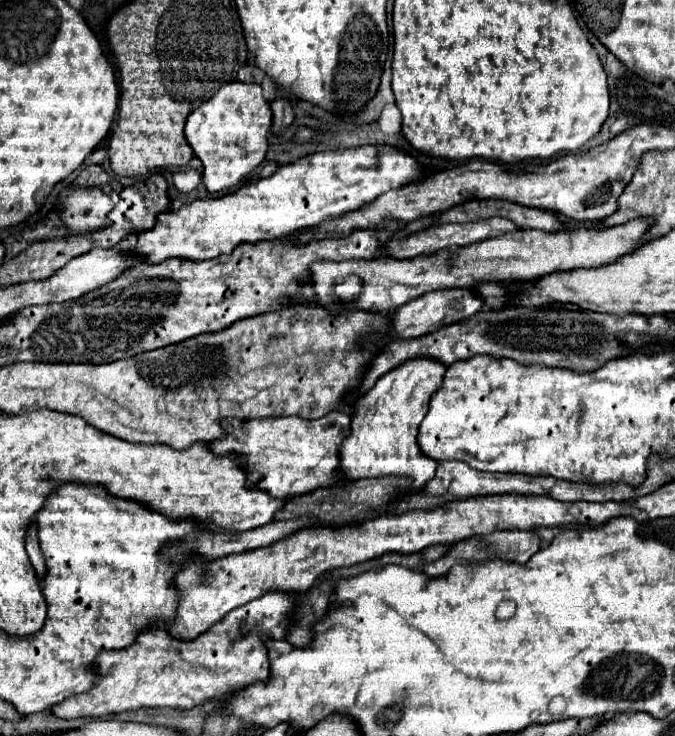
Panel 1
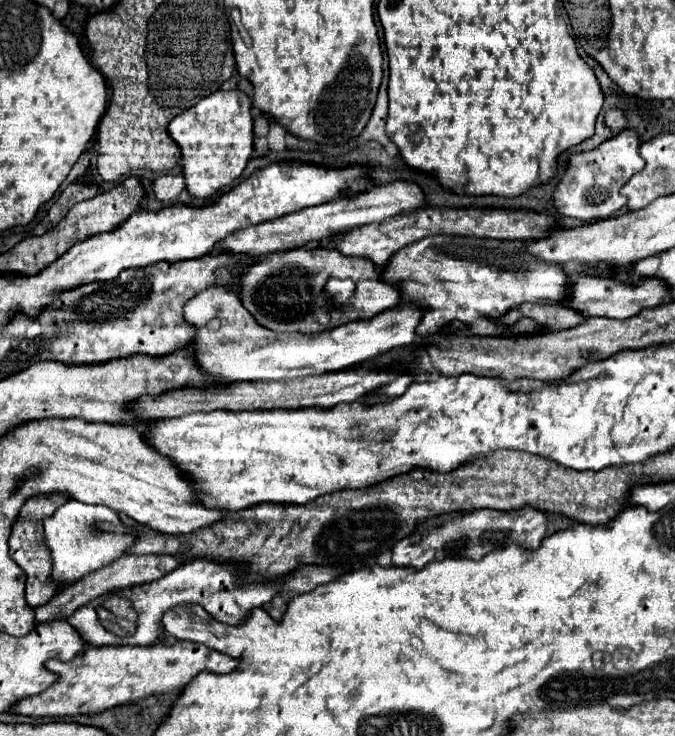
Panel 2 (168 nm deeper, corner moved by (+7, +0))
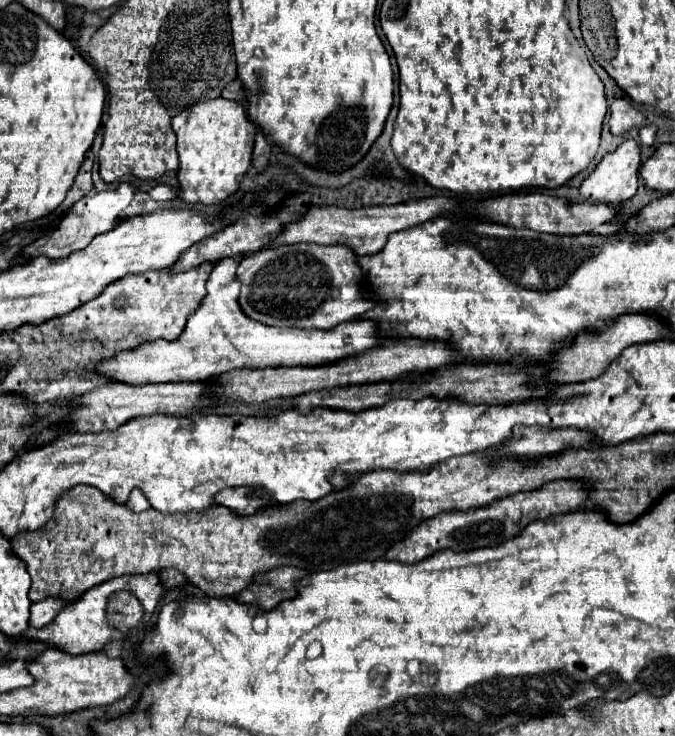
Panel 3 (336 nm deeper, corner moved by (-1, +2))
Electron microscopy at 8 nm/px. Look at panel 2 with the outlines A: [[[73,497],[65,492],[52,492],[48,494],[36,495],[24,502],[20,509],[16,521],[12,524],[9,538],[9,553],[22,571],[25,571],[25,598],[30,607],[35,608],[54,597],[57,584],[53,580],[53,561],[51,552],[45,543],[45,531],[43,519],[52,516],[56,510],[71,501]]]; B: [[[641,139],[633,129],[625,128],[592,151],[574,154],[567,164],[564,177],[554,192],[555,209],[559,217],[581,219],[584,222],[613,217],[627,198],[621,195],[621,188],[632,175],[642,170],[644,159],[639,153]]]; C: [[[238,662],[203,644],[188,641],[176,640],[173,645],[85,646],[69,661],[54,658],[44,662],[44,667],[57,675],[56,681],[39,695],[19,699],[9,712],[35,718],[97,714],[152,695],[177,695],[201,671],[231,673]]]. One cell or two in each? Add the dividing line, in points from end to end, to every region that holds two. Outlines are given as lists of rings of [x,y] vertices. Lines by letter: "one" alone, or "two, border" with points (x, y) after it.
A: one
B: one
C: one

